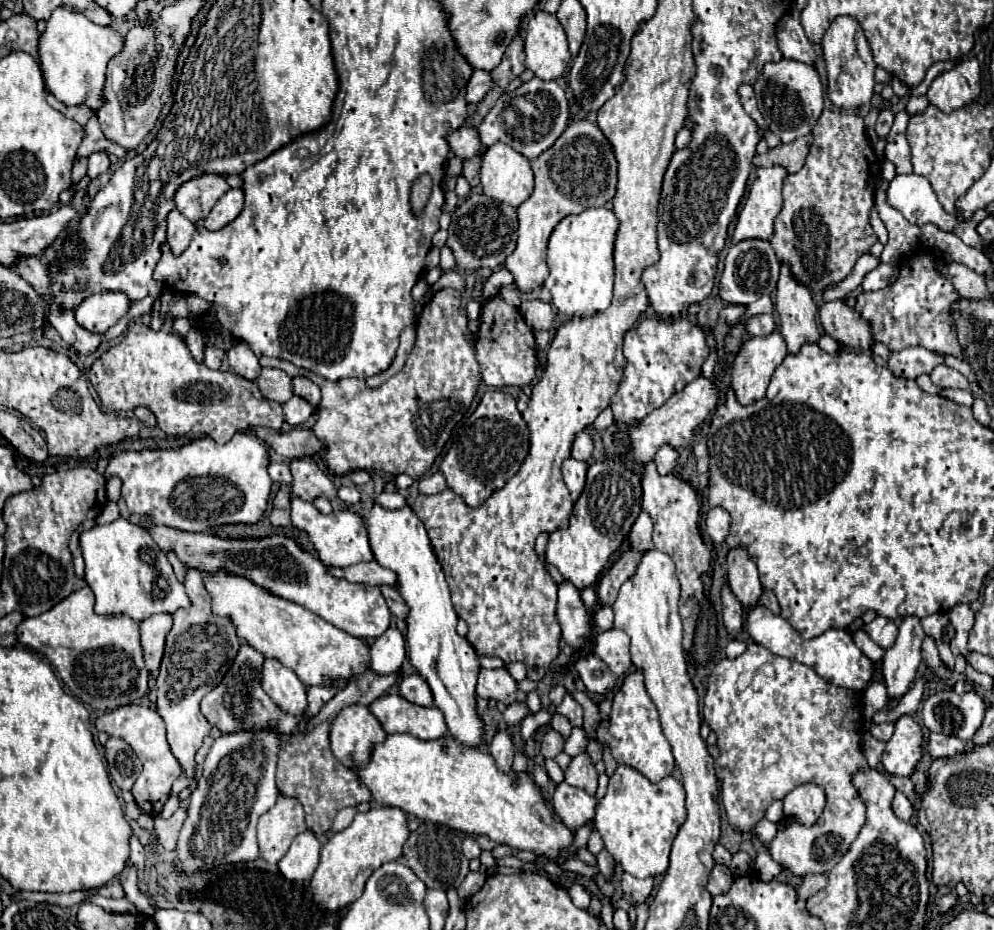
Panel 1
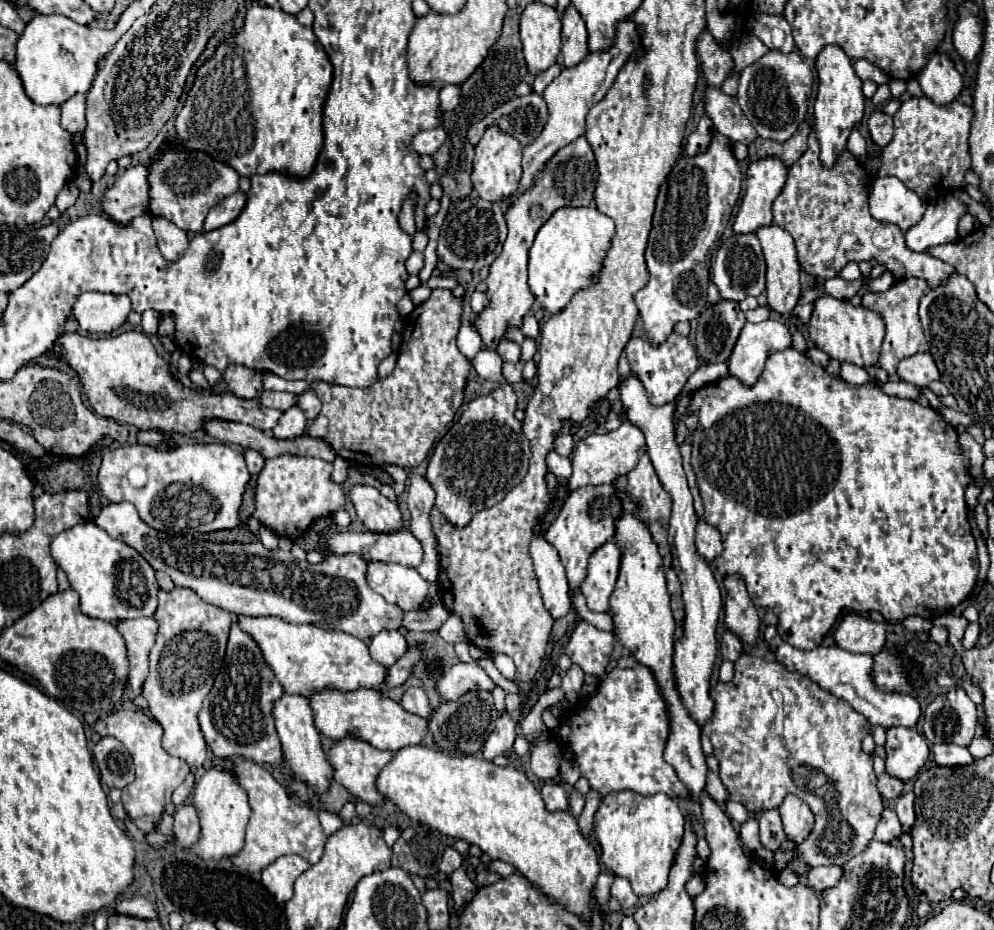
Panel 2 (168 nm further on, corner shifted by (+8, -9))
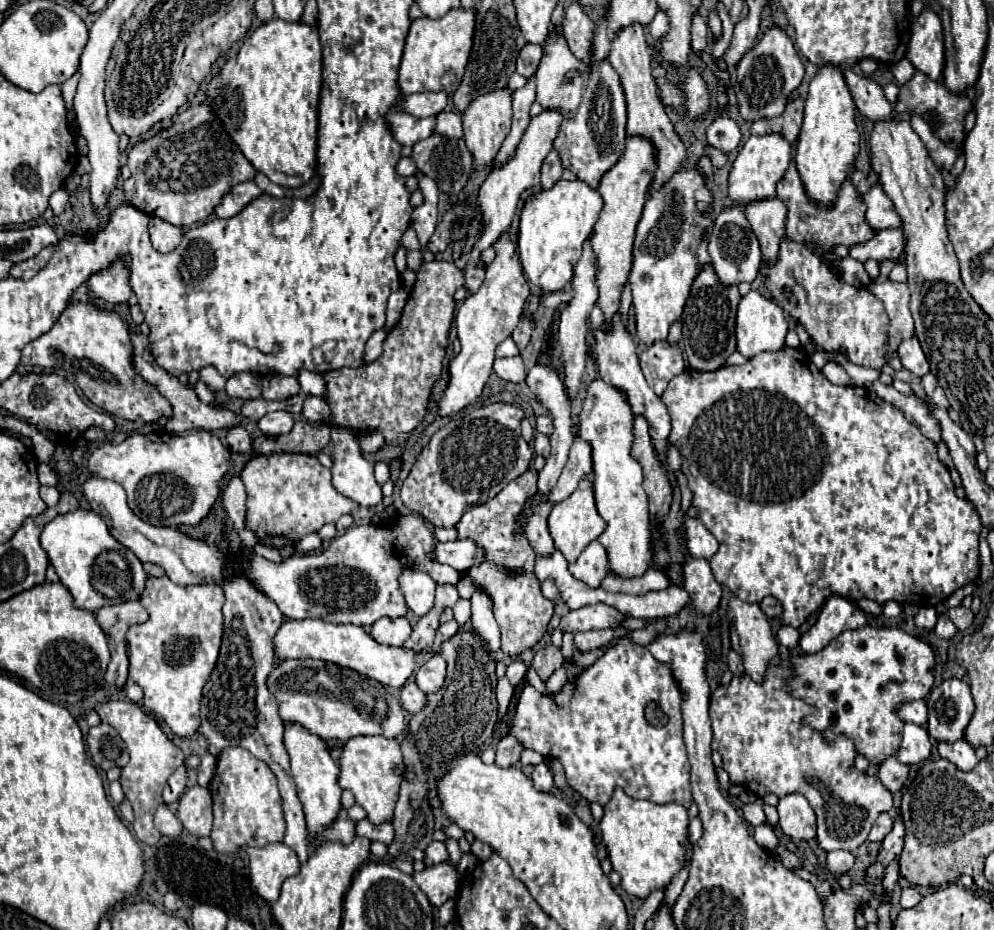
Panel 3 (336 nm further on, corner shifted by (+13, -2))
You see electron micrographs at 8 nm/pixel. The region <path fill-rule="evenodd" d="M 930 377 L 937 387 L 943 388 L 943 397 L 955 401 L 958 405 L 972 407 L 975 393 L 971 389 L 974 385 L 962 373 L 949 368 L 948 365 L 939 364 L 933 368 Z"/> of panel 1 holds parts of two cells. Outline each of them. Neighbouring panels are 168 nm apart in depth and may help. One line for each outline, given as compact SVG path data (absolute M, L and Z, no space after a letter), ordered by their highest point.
M944 364L936 365L931 371L930 377L931 381L941 388L961 388L971 391L974 387L973 383L970 383L962 373Z
M943 388L942 390L941 395L943 395L943 397L955 401L958 405L972 407L975 398L973 391L962 390L961 388Z

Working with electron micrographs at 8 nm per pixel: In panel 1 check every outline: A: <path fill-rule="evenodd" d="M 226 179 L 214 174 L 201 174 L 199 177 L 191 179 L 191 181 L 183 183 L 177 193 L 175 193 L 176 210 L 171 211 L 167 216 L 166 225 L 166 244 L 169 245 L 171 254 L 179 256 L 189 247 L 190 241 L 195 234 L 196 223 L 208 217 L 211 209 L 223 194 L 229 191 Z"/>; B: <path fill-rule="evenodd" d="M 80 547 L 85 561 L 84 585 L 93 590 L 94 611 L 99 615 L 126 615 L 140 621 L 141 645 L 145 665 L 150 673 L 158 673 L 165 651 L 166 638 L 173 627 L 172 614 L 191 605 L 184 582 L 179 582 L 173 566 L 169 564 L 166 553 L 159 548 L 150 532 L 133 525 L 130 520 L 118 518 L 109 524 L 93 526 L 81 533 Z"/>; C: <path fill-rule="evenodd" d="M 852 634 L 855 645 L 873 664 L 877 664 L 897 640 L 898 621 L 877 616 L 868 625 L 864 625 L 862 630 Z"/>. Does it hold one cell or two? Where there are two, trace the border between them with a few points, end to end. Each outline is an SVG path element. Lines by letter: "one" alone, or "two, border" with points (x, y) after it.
A: two, border (175, 210), (178, 210), (195, 224)
B: two, border (171, 614), (158, 612), (151, 614), (140, 622)
C: two, border (862, 629), (873, 640), (885, 650)

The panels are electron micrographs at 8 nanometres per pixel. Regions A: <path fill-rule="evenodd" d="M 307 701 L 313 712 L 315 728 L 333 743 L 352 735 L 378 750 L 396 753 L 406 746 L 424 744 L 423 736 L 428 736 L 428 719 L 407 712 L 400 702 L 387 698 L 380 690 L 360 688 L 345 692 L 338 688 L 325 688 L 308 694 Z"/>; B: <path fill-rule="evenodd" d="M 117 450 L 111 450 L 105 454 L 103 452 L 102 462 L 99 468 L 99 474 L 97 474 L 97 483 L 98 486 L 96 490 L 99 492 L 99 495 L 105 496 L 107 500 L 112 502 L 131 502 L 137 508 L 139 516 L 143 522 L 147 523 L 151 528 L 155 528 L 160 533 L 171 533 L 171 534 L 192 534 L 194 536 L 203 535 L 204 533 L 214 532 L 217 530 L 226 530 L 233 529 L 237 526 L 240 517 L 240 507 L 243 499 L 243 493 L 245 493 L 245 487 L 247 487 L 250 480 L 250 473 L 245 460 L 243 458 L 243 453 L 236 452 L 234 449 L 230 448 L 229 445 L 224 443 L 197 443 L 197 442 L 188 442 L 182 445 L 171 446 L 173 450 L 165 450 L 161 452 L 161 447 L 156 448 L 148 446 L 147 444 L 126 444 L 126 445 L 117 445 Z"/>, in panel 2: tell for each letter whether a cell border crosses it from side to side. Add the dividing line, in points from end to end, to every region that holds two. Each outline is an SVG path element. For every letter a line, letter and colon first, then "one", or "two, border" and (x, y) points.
A: one
B: one

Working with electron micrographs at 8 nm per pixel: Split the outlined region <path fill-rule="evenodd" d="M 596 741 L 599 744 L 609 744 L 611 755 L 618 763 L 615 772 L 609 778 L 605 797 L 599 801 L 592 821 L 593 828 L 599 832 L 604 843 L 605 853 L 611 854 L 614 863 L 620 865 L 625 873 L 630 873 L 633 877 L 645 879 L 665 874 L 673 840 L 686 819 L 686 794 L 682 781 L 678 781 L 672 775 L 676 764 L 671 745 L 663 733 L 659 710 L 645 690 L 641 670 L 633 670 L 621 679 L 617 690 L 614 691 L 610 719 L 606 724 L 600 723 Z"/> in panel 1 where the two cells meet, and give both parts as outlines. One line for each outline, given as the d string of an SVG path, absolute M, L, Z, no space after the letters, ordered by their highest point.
M633 670L621 679L614 691L610 719L606 724L600 723L596 741L609 744L611 755L618 764L630 765L653 783L672 775L676 764L671 745L663 733L659 710L645 690L641 670Z
M617 764L608 783L605 797L599 801L592 821L604 843L605 853L611 854L614 863L633 877L645 879L665 874L673 840L686 819L682 781L668 775L653 783L630 765Z

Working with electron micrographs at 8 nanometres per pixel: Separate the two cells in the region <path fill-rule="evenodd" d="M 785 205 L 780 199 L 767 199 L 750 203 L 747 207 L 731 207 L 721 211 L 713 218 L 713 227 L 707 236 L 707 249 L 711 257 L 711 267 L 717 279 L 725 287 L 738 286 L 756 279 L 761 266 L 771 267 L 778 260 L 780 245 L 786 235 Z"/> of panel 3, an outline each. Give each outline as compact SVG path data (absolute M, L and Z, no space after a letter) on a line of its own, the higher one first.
M767 199L743 207L743 213L750 222L752 232L758 238L763 266L771 267L778 260L780 245L786 235L785 205L780 199Z
M731 205L713 218L713 227L709 231L707 249L711 257L711 267L717 279L725 287L738 286L756 279L761 272L763 255L761 254L758 238L752 232L750 222L743 213L743 208Z

